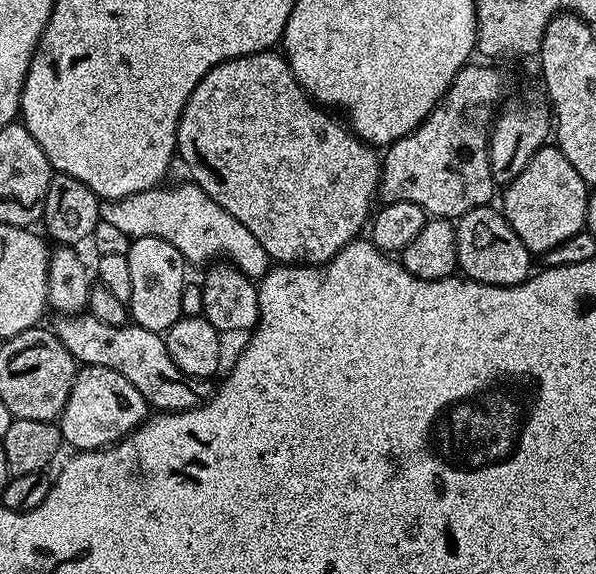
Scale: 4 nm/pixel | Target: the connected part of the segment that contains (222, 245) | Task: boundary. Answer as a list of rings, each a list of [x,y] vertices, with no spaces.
[[[184,180],[180,186],[167,185],[163,184],[153,190],[137,192],[133,196],[100,201],[99,216],[102,225],[104,227],[112,226],[117,233],[124,234],[127,240],[136,238],[165,240],[169,244],[173,244],[173,248],[177,248],[177,252],[181,252],[183,261],[187,264],[191,264],[191,262],[211,264],[216,260],[229,260],[232,266],[236,266],[246,278],[252,280],[262,278],[271,269],[273,265],[271,257],[265,252],[265,248],[261,248],[257,236],[253,236],[253,232],[249,232],[249,228],[245,228],[245,224],[241,224],[241,220],[237,220],[237,216],[225,212],[225,208],[221,208],[221,204],[217,204],[217,200],[213,200],[213,196],[209,196],[200,186],[196,186],[190,180]]]

